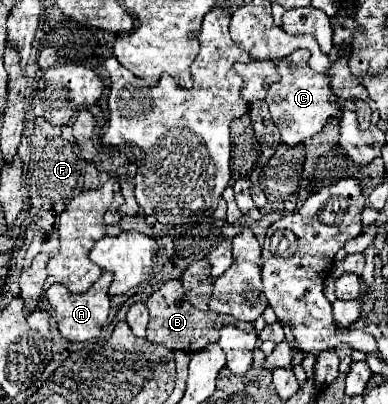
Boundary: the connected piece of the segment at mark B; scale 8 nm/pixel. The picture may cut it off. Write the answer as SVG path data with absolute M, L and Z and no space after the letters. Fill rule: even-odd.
M169 280L169 282L165 282L157 292L151 294L151 298L147 300L147 308L149 308L149 314L151 314L149 328L147 328L147 340L155 342L155 344L169 346L171 350L177 350L177 348L181 348L185 352L189 352L189 350L191 352L203 350L207 344L217 342L217 336L219 336L219 330L221 330L223 324L225 326L227 324L239 326L245 332L253 332L255 330L251 322L239 322L237 318L223 316L223 314L217 314L213 310L207 310L207 312L197 310L185 298L185 290L183 290L181 280Z

